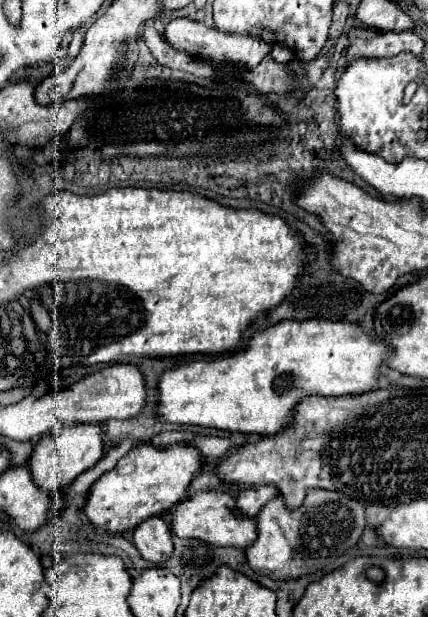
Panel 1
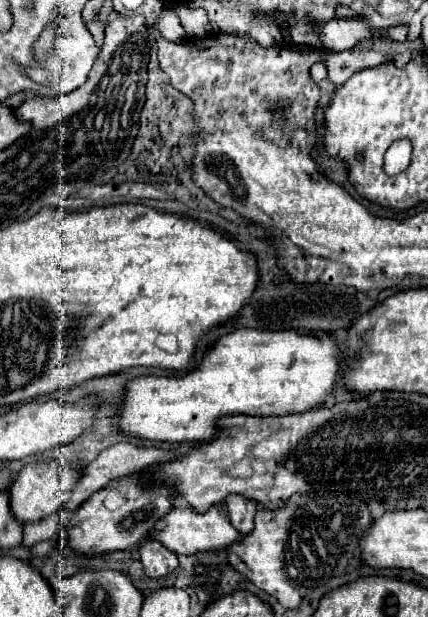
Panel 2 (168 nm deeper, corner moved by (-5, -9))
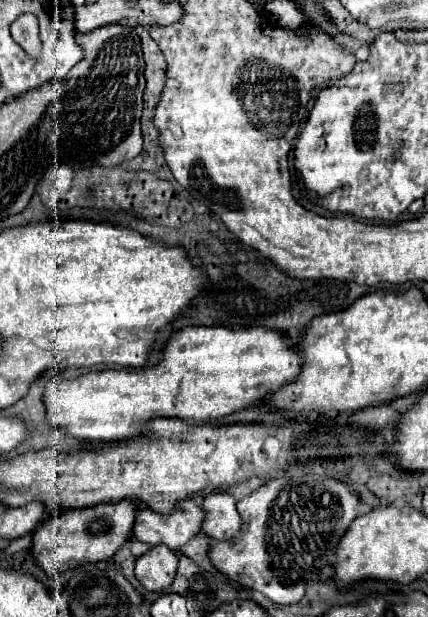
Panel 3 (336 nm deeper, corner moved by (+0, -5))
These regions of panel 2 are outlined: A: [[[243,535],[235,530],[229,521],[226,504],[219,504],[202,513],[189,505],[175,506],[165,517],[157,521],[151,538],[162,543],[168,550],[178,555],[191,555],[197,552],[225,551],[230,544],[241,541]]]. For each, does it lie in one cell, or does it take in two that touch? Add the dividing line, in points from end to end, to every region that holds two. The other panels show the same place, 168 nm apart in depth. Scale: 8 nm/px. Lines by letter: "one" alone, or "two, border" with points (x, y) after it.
A: one

